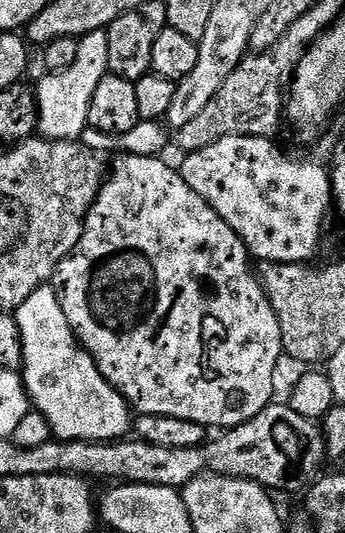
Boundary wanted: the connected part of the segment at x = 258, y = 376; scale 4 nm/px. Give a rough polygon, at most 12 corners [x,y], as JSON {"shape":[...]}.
{"shape":[[120,154],[50,284],[140,416],[273,403],[244,240]]}

